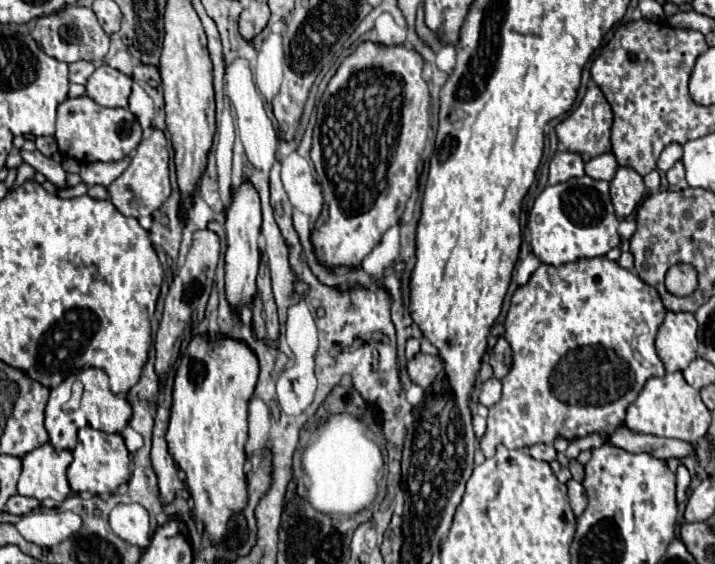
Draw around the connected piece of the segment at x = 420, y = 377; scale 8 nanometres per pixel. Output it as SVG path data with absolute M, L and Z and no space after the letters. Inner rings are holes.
M419 352L409 362L407 370L409 370L409 376L415 384L429 388L433 384L433 378L437 378L437 374L443 370L443 366L445 366L445 362L441 362L439 356L429 356L429 354Z

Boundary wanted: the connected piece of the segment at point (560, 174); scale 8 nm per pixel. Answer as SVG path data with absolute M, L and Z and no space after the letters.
M557 152L549 162L549 184L565 182L573 176L583 176L583 160L575 152Z

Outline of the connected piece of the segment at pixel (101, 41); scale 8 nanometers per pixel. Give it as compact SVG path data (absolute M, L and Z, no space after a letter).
M67 6L55 14L37 18L31 38L41 46L41 50L45 54L49 54L61 62L67 62L67 64L77 62L77 60L89 60L89 62L103 60L103 56L107 54L107 48L109 48L107 34L103 32L101 24L97 22L93 10L83 8L83 6Z

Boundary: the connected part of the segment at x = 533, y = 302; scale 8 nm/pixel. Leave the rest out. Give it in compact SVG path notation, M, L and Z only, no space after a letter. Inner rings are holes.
M607 256L569 262L569 266L539 266L533 272L533 276L529 278L529 282L525 286L517 288L517 292L513 294L511 308L509 308L507 318L505 318L505 340L509 342L511 352L513 352L513 366L511 366L509 374L501 380L503 382L501 400L493 408L489 408L487 432L483 434L483 438L479 442L485 458L491 458L495 454L497 444L505 444L507 448L527 448L527 446L533 446L533 444L539 444L539 442L553 444L553 440L557 436L565 436L567 440L575 440L575 438L587 436L591 432L597 432L601 436L609 436L625 420L627 406L639 396L647 378L665 374L663 362L659 360L659 356L655 352L655 334L665 320L665 312L667 310L665 310L657 290L647 286L637 274L631 274L629 270L621 268L617 262L609 260Z

